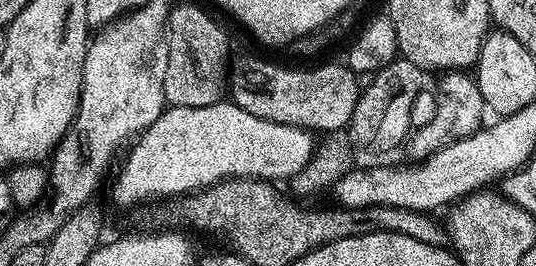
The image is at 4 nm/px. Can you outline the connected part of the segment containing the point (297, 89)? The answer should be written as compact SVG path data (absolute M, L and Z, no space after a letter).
M247 61L236 69L234 66L229 73L229 97L237 107L249 111L249 115L257 115L261 119L292 125L298 129L309 129L316 134L335 133L338 129L339 132L346 130L359 94L355 73L343 63L319 65L316 69L286 69L285 66L274 65L271 61Z

